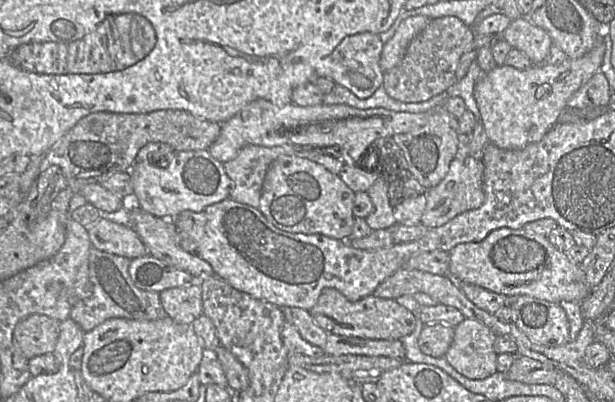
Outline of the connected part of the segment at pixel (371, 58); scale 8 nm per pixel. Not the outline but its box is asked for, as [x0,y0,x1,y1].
[315,32,384,99]

